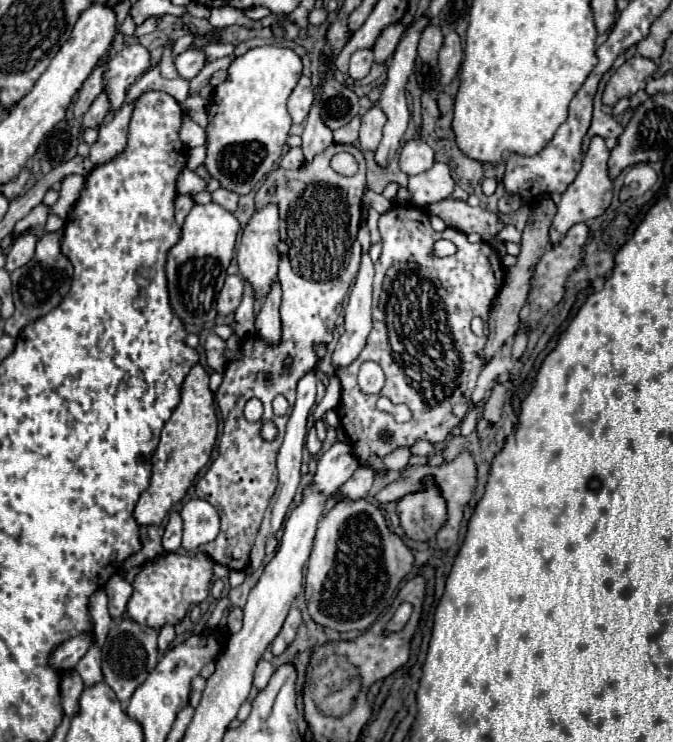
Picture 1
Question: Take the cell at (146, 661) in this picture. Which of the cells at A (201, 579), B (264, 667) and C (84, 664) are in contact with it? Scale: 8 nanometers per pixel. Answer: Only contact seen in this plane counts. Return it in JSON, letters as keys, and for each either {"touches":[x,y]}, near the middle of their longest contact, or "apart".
{"A":{"touches":[140,623]},"B":"apart","C":{"touches":[100,665]}}

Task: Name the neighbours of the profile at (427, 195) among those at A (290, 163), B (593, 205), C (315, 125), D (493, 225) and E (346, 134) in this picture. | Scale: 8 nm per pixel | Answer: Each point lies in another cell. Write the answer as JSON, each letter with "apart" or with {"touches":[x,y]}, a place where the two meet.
{"A":"apart","B":"apart","C":"apart","D":{"touches":[439,199]},"E":"apart"}

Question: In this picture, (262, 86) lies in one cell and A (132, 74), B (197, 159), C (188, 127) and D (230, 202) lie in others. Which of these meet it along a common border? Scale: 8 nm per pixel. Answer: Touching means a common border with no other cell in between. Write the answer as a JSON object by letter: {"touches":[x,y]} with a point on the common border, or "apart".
{"A":"apart","B":{"touches":[205,154]},"C":{"touches":[205,137]},"D":{"touches":[230,191]}}

